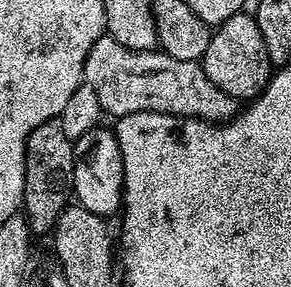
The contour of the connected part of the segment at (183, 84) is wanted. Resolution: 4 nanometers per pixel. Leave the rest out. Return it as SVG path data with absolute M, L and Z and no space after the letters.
M107 35L90 47L84 64L84 81L94 87L101 110L105 114L112 113L113 118L150 111L219 123L229 121L238 112L237 98L214 87L204 73L203 64L174 59L156 49L122 47L122 43Z

